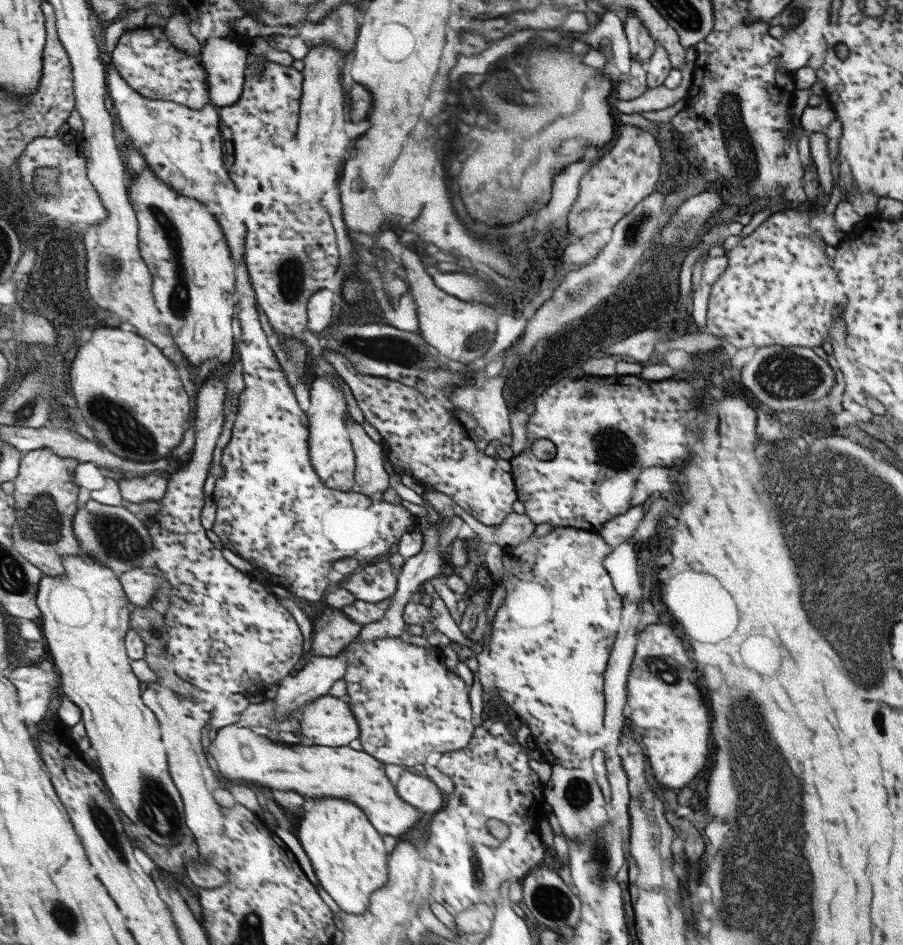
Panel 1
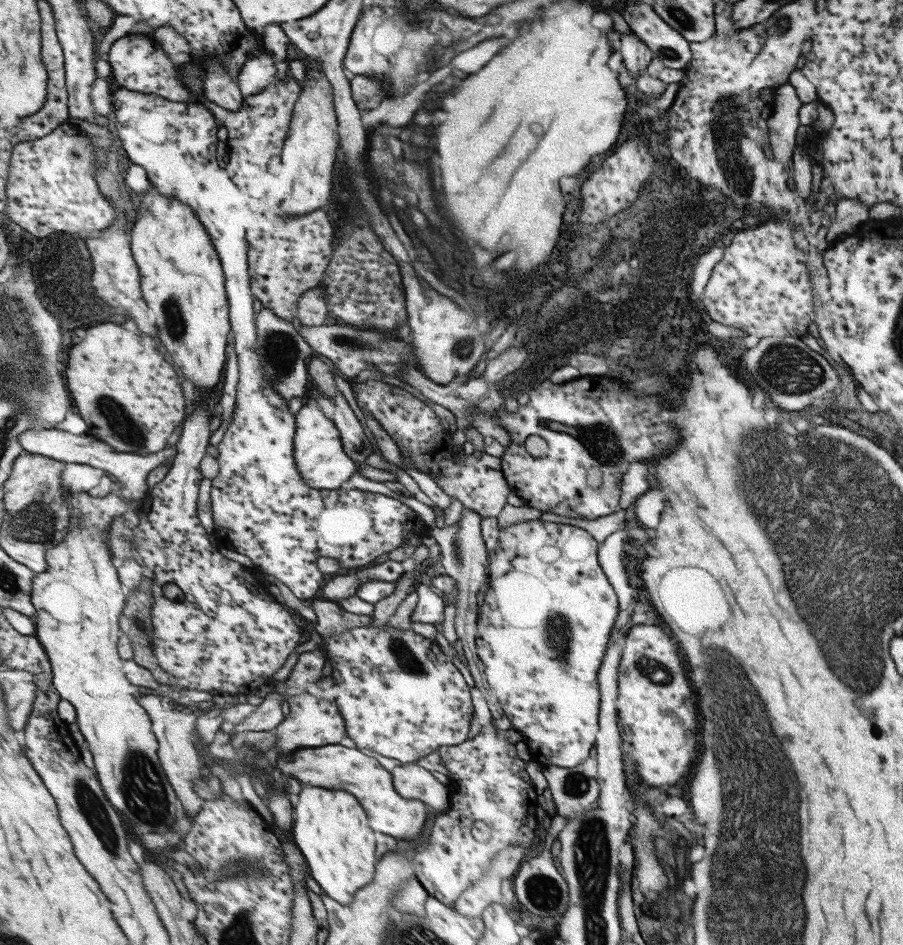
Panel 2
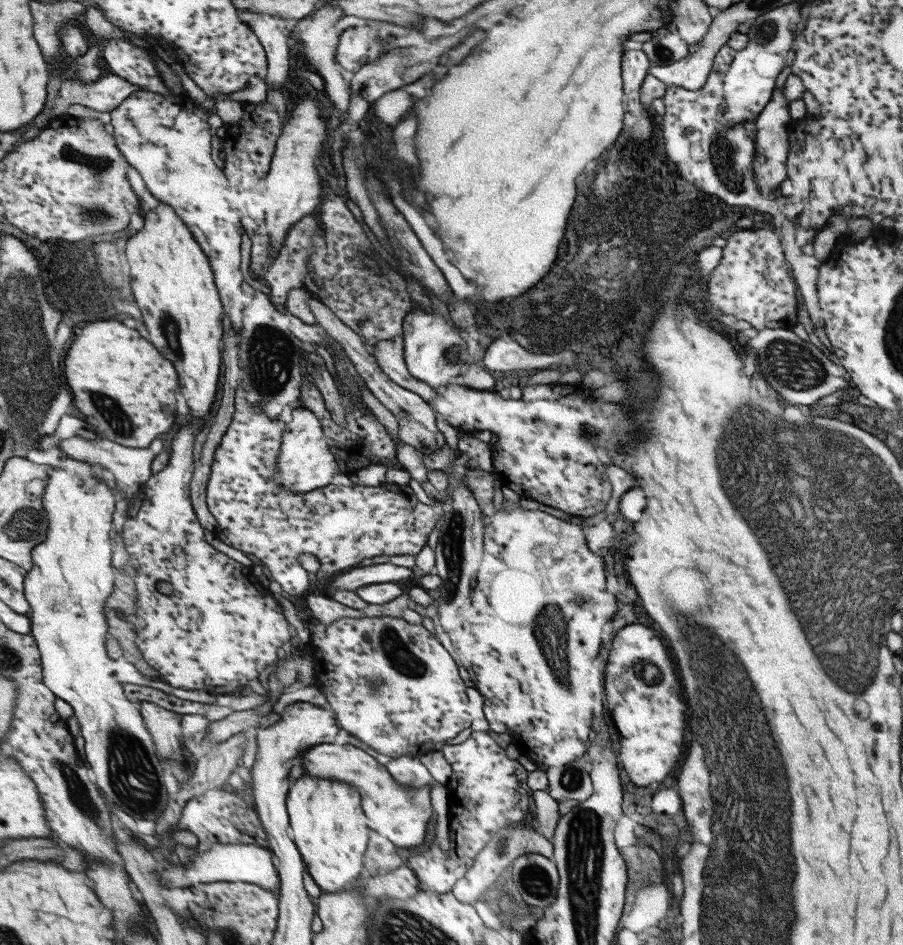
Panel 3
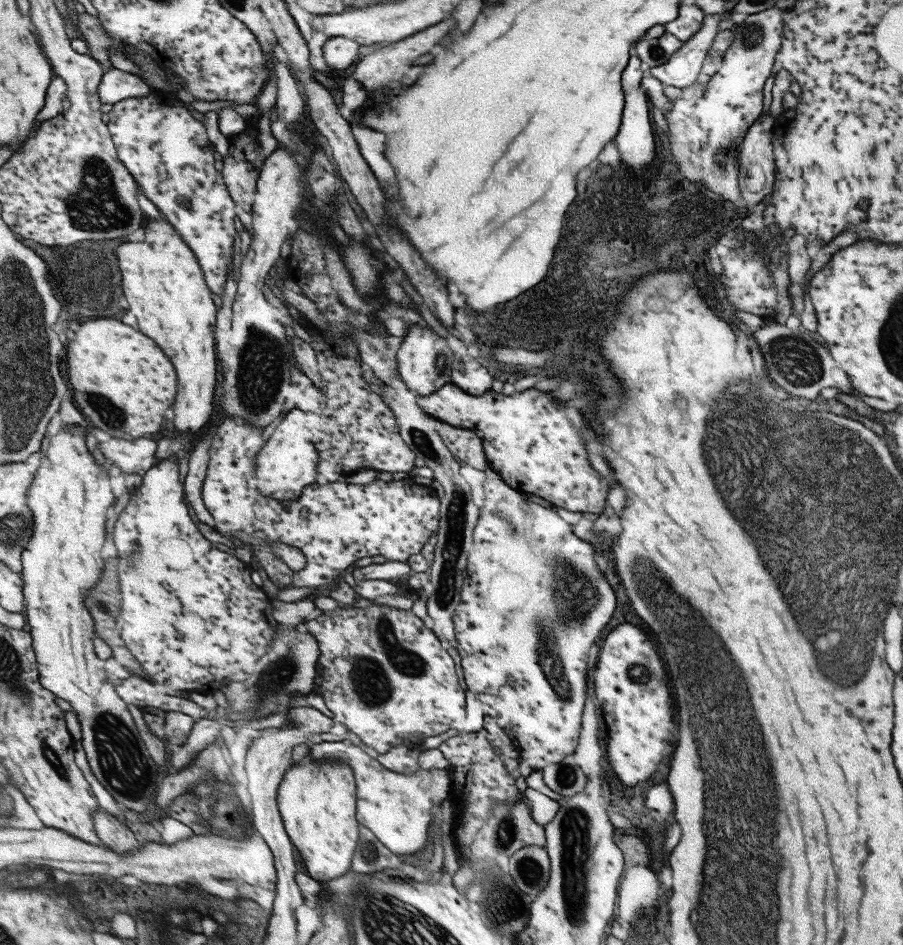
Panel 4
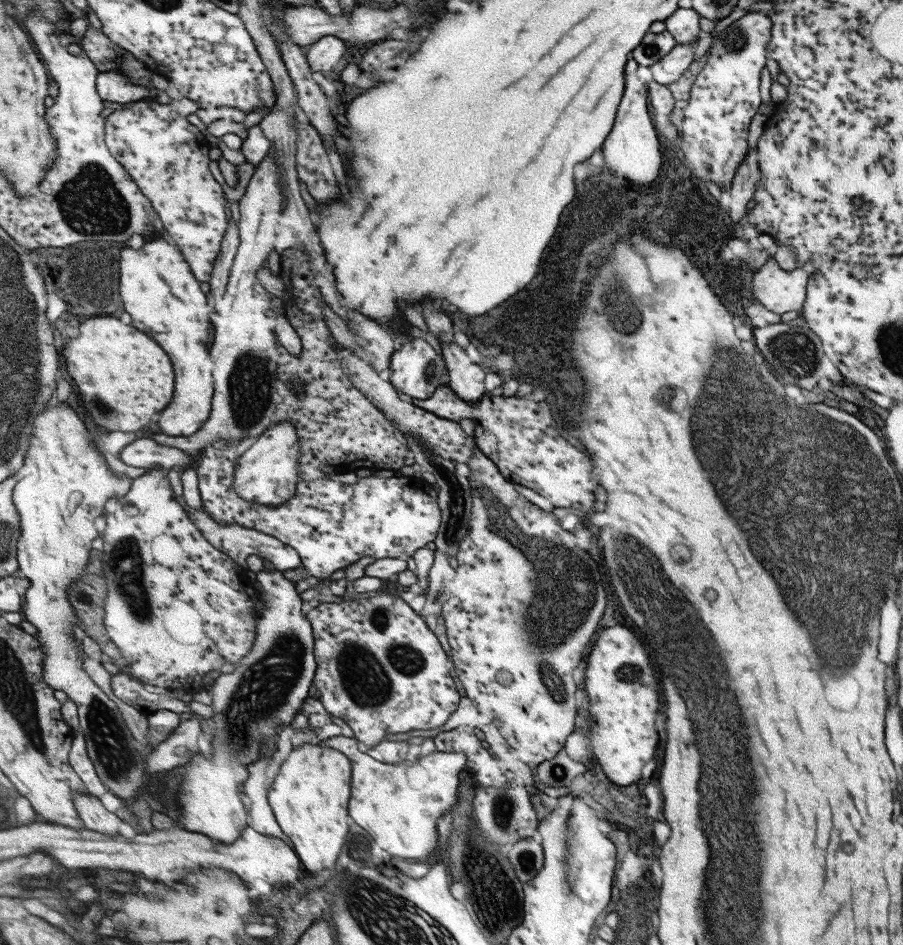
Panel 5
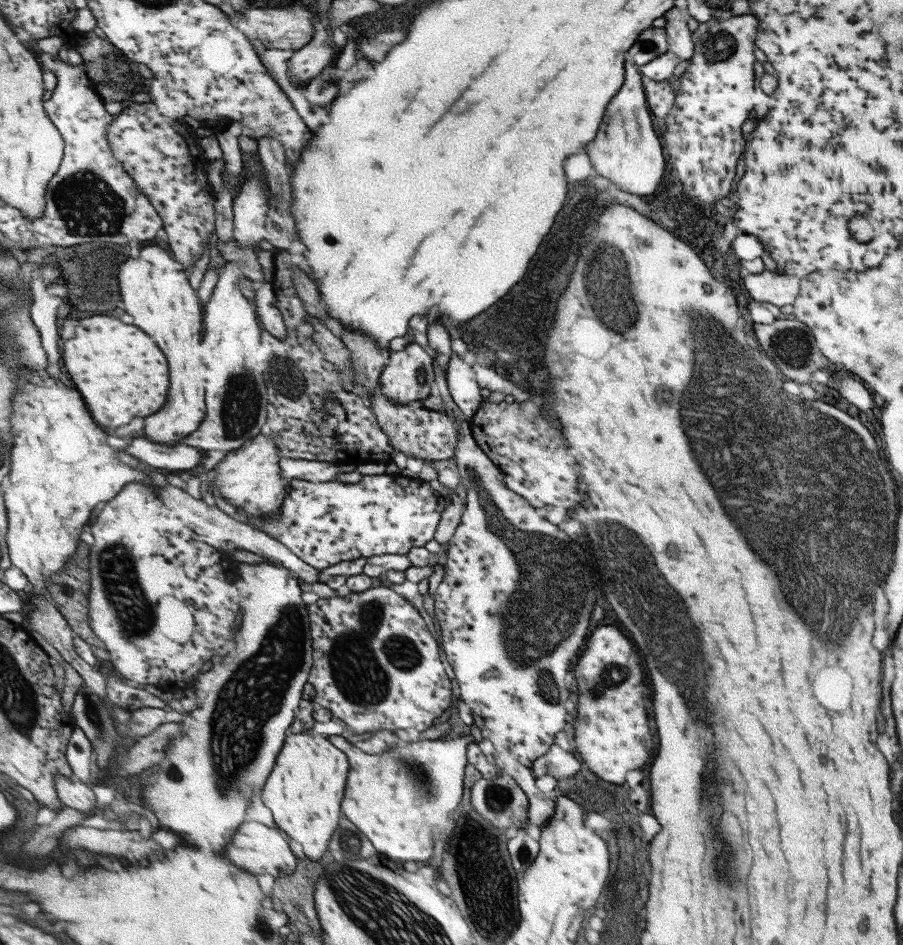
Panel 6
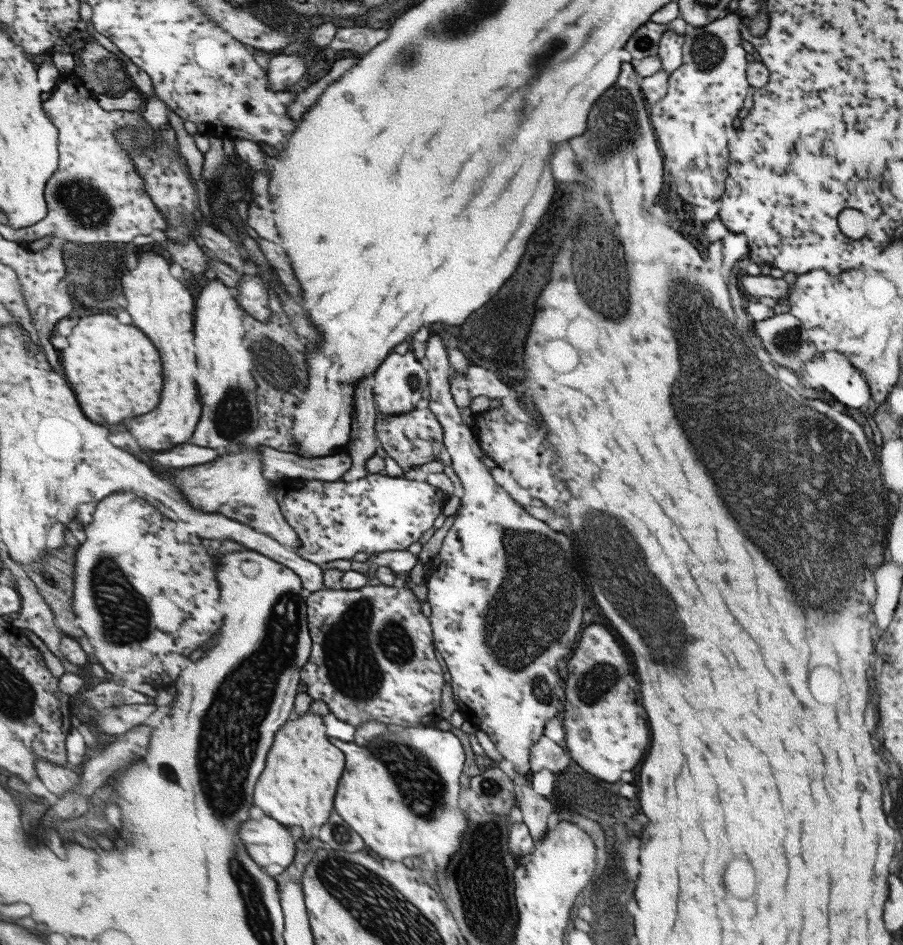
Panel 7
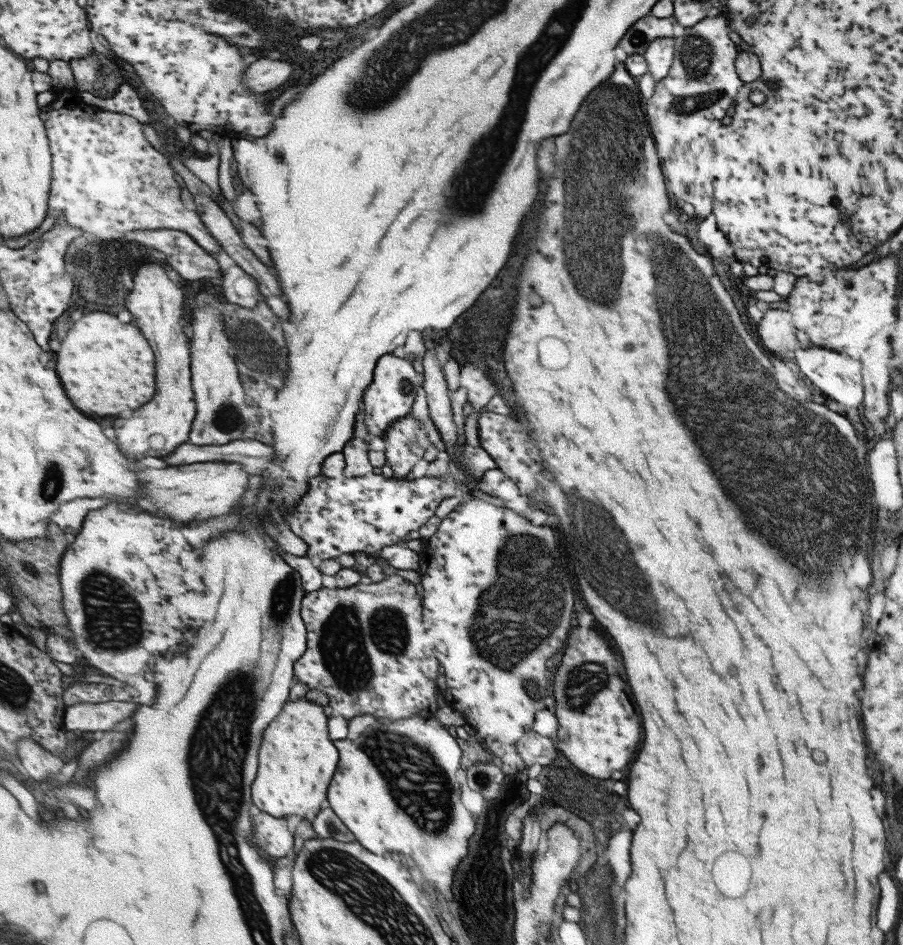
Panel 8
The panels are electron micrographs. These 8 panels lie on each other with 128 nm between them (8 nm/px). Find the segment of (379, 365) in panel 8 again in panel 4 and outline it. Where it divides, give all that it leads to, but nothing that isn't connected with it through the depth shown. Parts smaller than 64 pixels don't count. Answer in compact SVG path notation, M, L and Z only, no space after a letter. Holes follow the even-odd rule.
M411 325L394 357L401 381L410 391L417 391L418 396L427 396L450 382L452 350L446 340L427 325Z

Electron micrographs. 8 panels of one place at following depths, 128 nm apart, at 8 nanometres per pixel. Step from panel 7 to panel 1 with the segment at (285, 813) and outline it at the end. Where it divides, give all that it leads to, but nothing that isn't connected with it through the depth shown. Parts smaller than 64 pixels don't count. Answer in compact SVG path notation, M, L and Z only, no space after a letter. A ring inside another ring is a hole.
M307 800L297 838L322 887L351 914L364 914L369 895L387 882L387 854L381 836L352 800Z

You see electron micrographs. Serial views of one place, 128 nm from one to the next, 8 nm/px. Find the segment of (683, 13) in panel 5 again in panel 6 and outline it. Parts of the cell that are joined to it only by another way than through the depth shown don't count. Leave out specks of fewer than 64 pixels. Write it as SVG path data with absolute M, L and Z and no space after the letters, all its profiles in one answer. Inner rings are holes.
M673 8L669 16L663 16L667 51L672 52L678 58L678 62L688 60L693 54L694 43L691 41L692 31L687 27L688 16L689 14L683 15L679 8Z

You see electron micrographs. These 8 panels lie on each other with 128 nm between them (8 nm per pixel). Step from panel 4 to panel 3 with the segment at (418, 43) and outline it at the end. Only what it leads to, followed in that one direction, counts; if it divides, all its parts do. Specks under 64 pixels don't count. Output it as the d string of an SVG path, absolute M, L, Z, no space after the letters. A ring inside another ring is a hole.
M441 36L439 40L431 40L425 42L425 48L419 46L409 46L409 48L393 48L389 50L385 56L378 56L377 60L364 63L361 68L353 73L350 86L352 87L352 94L361 96L367 102L371 103L383 96L389 90L395 90L403 84L409 84L413 80L417 80L423 72L429 72L431 66L437 64L437 58L447 52L447 36ZM443 38L443 40L441 40ZM381 58L381 60L379 60Z

